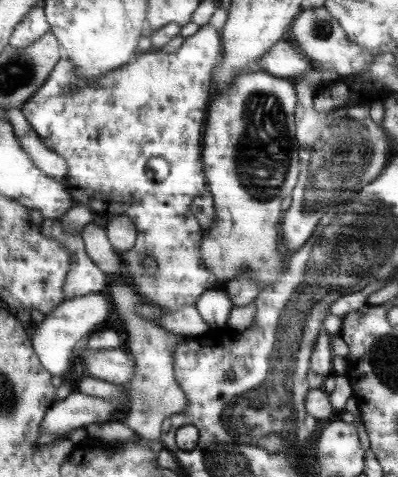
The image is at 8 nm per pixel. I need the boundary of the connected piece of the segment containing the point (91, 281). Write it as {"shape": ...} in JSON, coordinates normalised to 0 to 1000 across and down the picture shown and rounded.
{"shape":[[[151,459],[103,461],[98,480],[103,480],[103,493],[143,501],[173,526],[173,570],[163,579],[163,600],[158,600],[163,629],[251,614],[266,604],[266,572],[214,530],[204,491],[163,488]]]}

